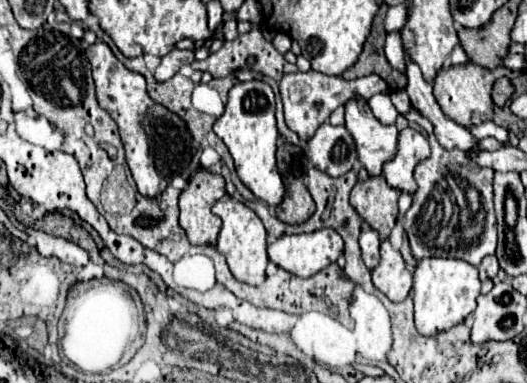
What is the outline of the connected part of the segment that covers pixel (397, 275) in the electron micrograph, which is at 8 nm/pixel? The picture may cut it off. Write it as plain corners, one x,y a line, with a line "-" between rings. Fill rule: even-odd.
381,241
381,261
371,271
373,285
385,293
391,301
403,301
413,285
411,273
405,269
405,261
389,241

